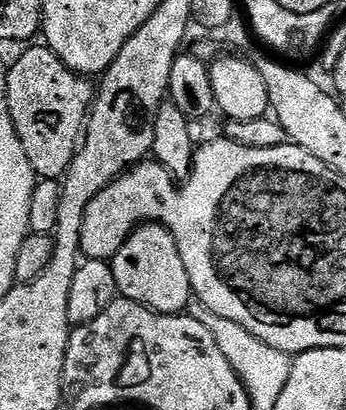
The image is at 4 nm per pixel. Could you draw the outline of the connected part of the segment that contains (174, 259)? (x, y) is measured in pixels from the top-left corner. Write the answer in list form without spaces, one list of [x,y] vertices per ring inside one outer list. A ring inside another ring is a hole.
[[[148,223],[132,231],[109,264],[118,296],[136,301],[157,314],[182,314],[193,300],[189,271],[185,271],[185,263],[181,263],[181,251],[177,251],[175,237],[163,225]]]

